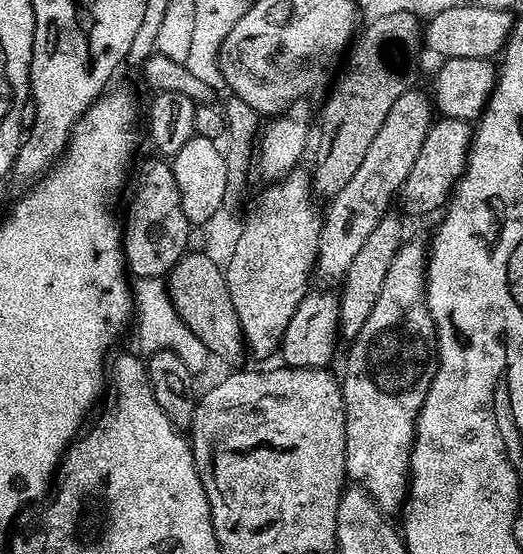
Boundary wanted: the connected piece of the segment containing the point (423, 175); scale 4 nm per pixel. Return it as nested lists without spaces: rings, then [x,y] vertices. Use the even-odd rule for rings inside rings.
[[[438,118],[431,126],[411,173],[403,181],[399,192],[399,203],[405,206],[409,215],[429,215],[433,210],[444,208],[453,188],[465,171],[469,161],[469,145],[473,142],[474,128],[463,119]]]

